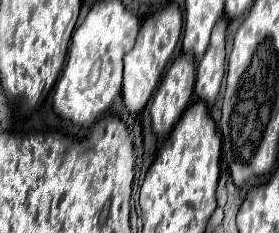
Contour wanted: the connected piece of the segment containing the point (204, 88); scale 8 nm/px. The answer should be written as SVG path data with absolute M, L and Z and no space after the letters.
M219 18L213 32L211 32L211 42L197 66L197 82L195 82L195 96L207 104L213 104L221 80L225 76L225 28L227 28L227 18Z

